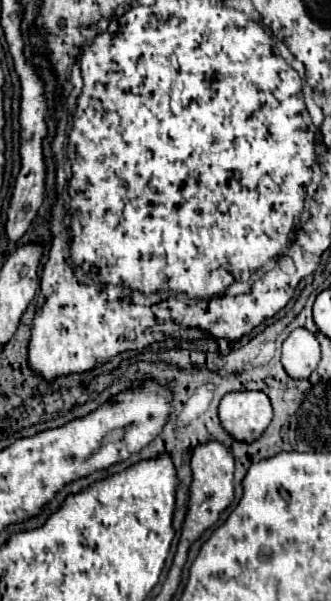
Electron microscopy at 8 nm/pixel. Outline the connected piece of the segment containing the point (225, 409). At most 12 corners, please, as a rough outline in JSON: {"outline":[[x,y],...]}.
{"outline":[[262,391],[222,397],[228,435],[252,443],[270,425]]}

